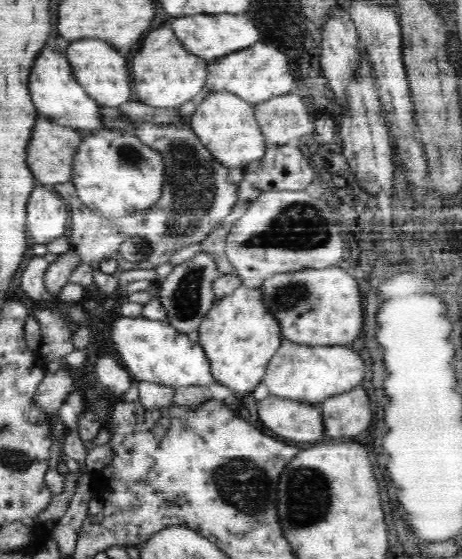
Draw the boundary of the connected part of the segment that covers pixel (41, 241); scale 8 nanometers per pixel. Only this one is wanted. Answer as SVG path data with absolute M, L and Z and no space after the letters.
M38 187L28 205L28 233L31 245L49 246L59 240L70 221L68 205L47 187Z

